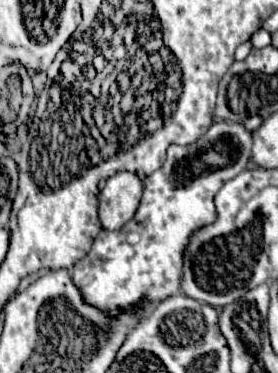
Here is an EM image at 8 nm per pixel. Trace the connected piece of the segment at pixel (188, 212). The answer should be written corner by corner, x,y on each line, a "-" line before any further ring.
215,122
195,144
169,146
167,162
155,174
151,174
151,178
143,180
145,192
137,214
119,230
101,230
85,258
75,264
73,282
75,286
79,286
83,298
87,298
87,302
91,302
93,306
99,306
101,310
107,310
107,314
115,316
119,314
119,310
137,304
145,294
151,302
159,302
177,294
181,282
183,246
187,246
191,230
197,230
199,226
211,224
215,220
213,196
227,180
237,176
247,166
249,158
251,134
237,122

